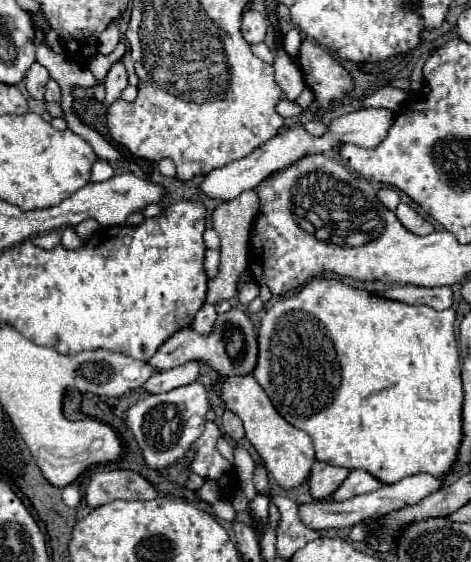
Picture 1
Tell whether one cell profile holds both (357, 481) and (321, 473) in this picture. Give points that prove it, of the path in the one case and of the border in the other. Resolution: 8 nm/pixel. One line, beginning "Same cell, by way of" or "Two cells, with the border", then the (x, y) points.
Two cells, with the border (328, 500), (328, 498), (339, 488), (339, 485), (341, 485), (341, 483), (343, 483), (343, 481), (345, 481), (345, 479), (349, 476), (350, 470)

